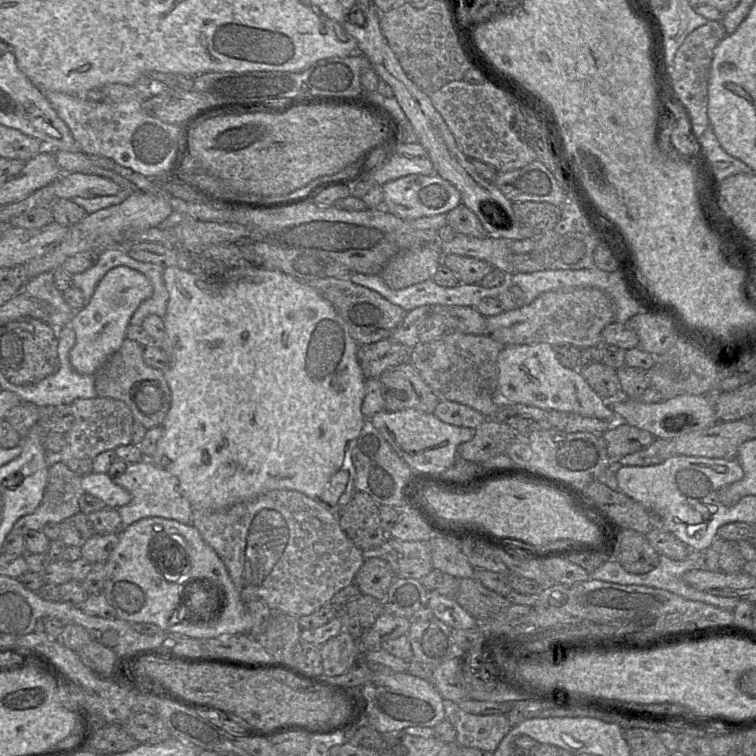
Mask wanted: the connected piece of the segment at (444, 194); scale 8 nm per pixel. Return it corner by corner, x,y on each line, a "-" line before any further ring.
434,173
430,176
409,174
382,185
383,208
404,220
446,214
462,203
460,192
447,180

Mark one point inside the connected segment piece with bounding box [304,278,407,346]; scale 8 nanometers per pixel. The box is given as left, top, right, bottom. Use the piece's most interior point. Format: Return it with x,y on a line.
370,317

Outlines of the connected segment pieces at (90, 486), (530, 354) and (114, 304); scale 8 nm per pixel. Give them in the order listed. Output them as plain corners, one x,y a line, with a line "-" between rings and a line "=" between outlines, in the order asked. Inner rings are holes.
88,473
82,476
81,486
85,493
102,500
109,508
119,508
132,500
131,494
113,483
107,473
=
548,343
504,346
497,358
497,390
509,403
520,403
543,410
558,410
594,417
609,423
617,418
610,401
603,400
586,382
578,369
564,367
=
118,266
105,274
89,303
74,312
69,324
76,336
75,345
69,353
69,362
77,373
95,375
120,349
132,315
143,301
152,296
153,290
151,281
144,274
129,267

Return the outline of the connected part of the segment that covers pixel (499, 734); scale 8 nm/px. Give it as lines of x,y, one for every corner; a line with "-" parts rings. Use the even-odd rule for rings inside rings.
444,700
445,718
456,729
456,743
494,752
510,731
510,719
504,714
471,714
452,700

